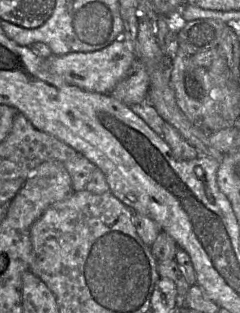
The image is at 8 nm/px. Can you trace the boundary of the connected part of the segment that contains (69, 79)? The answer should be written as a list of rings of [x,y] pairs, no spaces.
[[[118,37],[107,47],[95,52],[69,53],[63,56],[51,56],[46,59],[48,70],[61,77],[67,84],[88,92],[109,94],[125,76],[136,56],[131,42]]]

